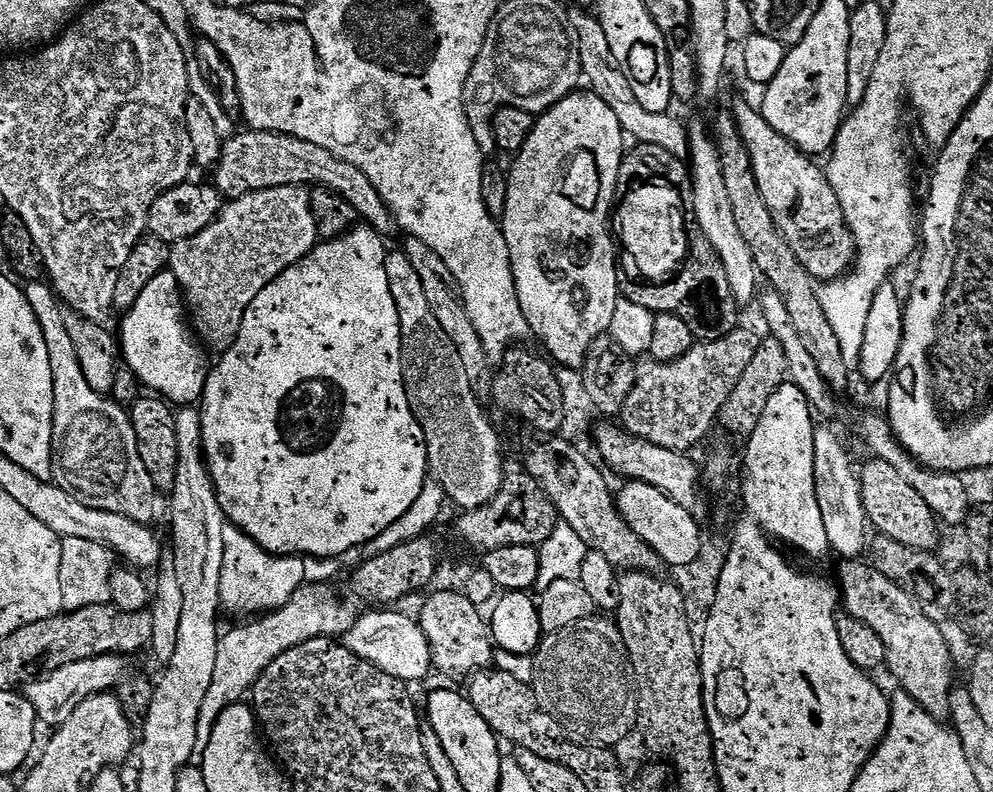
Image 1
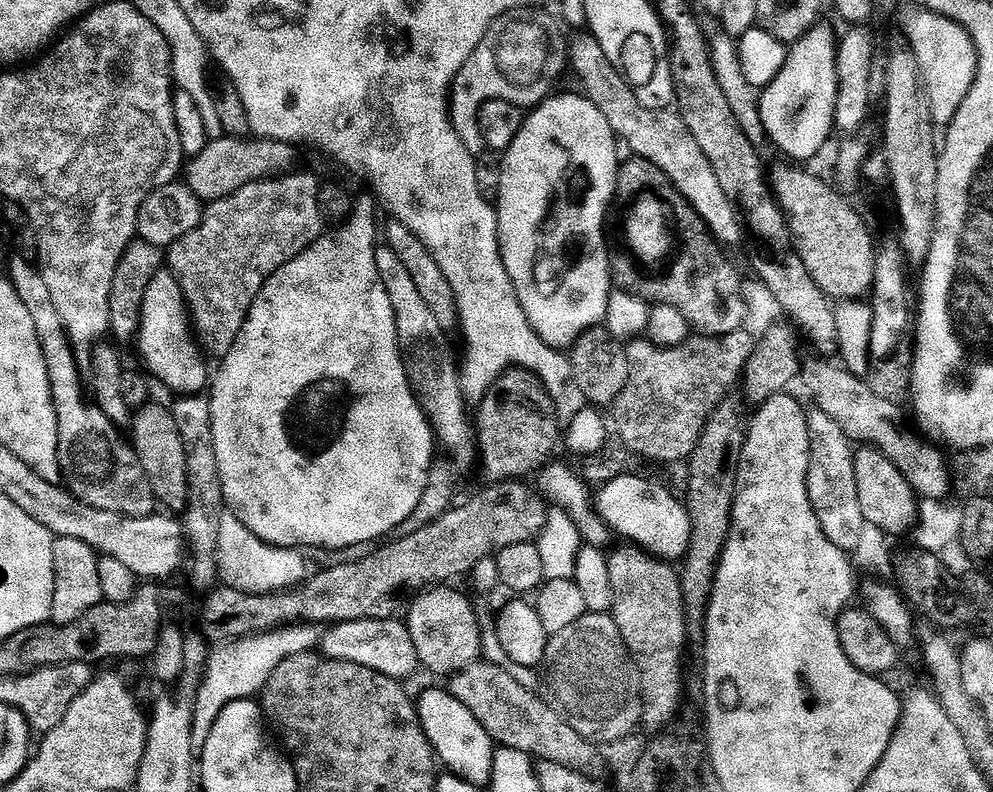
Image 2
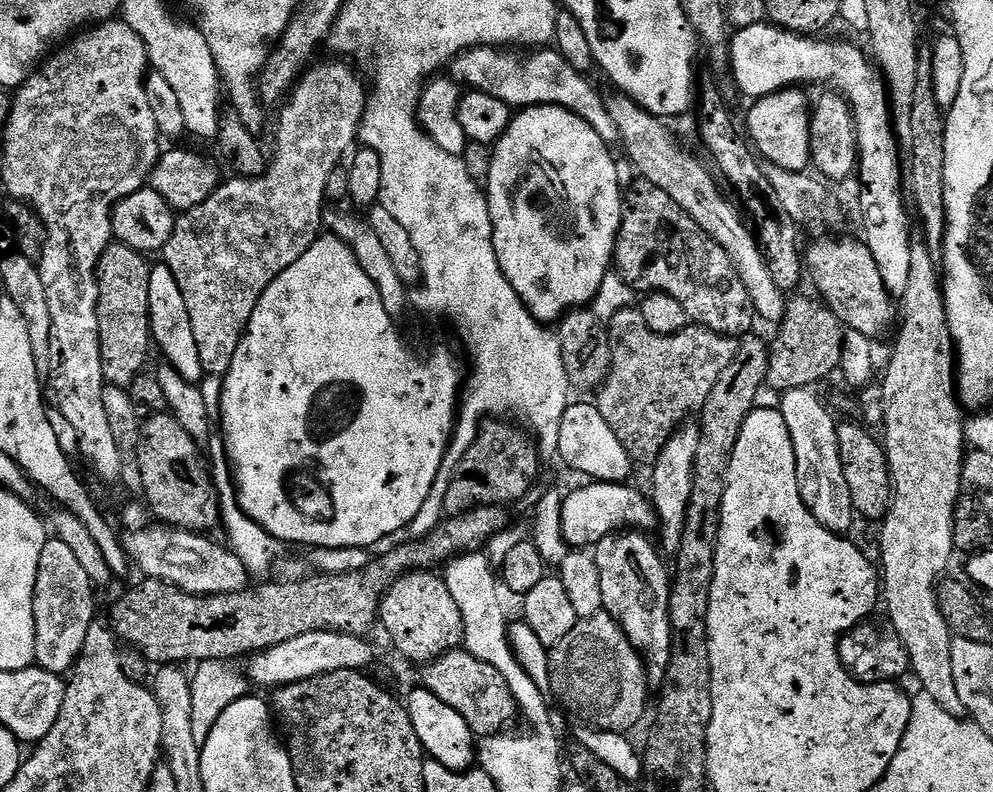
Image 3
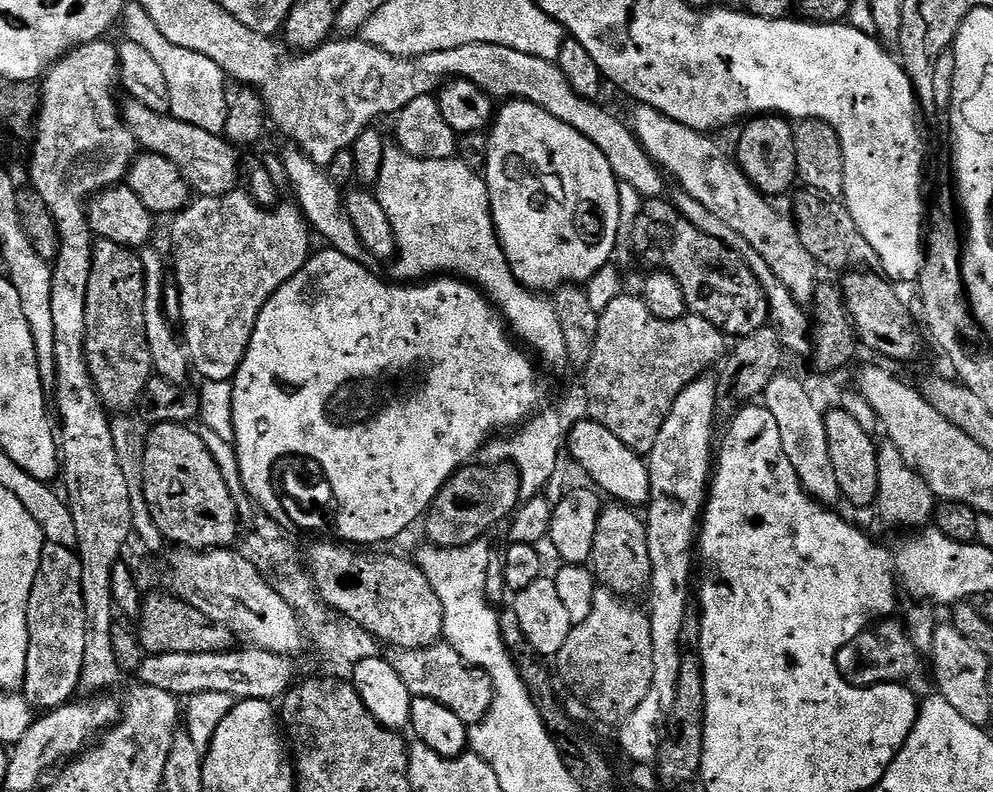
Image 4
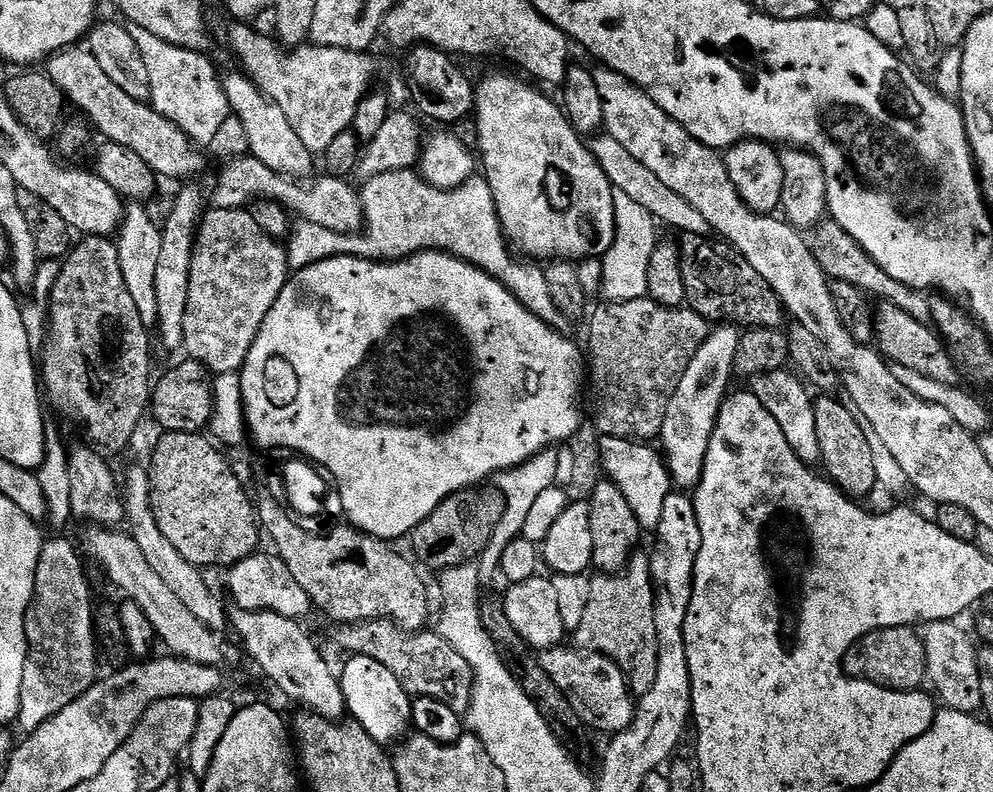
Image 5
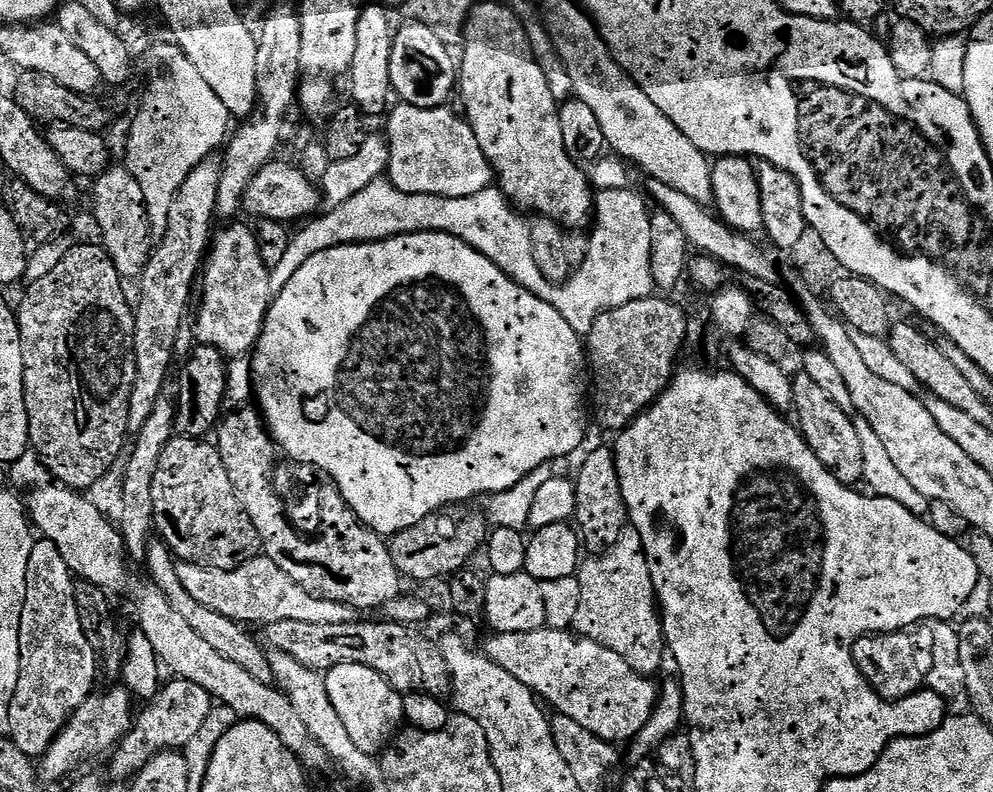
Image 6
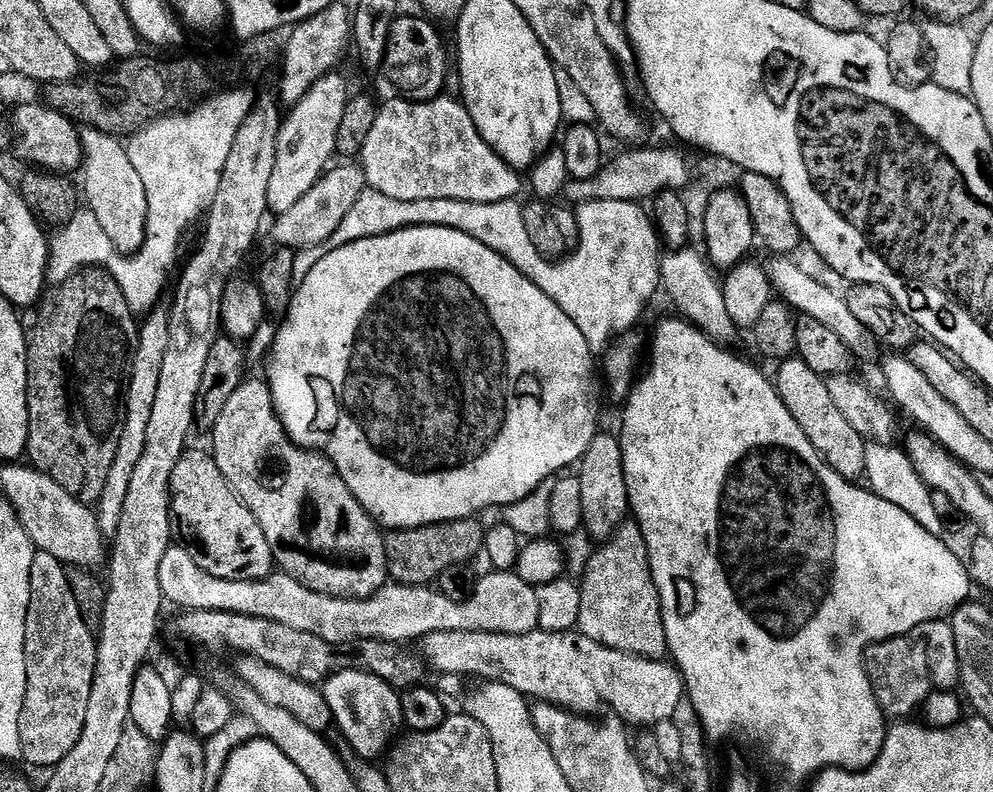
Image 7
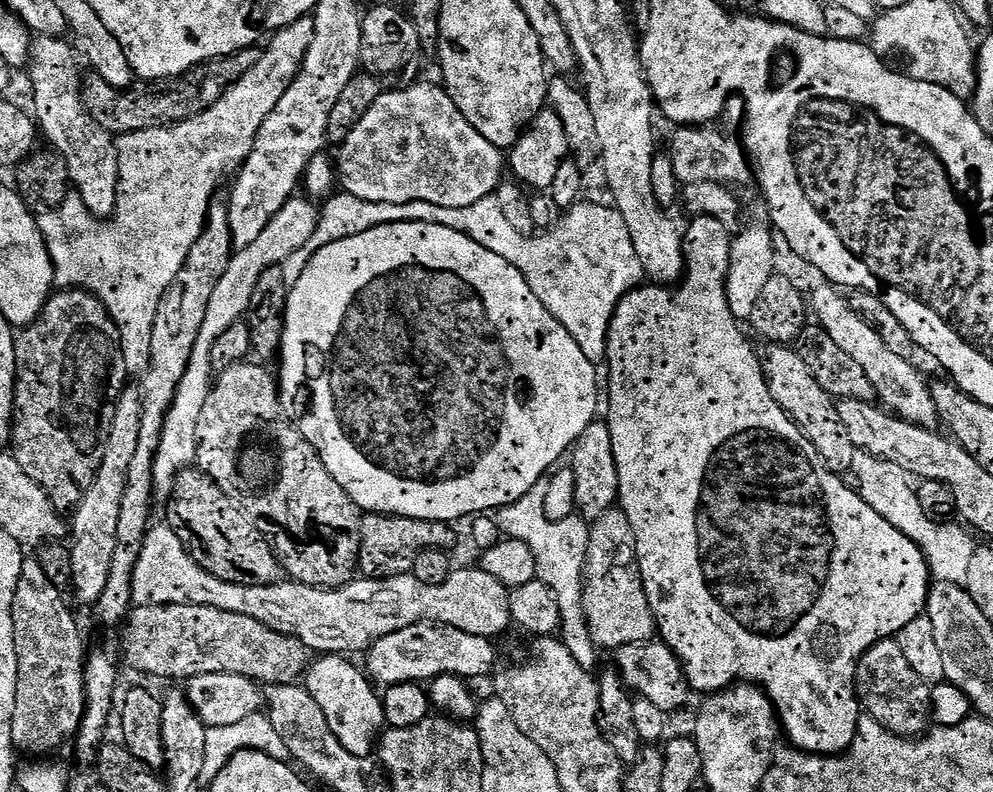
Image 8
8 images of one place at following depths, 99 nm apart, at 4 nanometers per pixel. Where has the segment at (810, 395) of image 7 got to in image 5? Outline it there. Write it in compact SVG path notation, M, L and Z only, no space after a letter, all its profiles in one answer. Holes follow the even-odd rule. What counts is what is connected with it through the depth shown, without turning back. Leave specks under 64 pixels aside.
M824 394L821 400L815 401L814 423L820 447L820 459L827 479L836 485L845 496L860 502L863 496L868 496L872 491L877 491L878 485L875 478L873 441L866 431L865 425L858 419L857 413L847 403L839 404L831 400L831 395Z

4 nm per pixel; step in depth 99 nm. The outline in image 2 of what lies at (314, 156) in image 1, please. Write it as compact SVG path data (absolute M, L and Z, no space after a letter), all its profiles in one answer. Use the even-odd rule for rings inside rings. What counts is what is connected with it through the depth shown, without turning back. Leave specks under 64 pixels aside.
M224 137L209 141L202 154L191 157L184 168L184 182L201 203L232 197L242 188L257 184L260 180L282 176L293 171L296 160L295 147L283 144L280 140L259 138L235 139Z

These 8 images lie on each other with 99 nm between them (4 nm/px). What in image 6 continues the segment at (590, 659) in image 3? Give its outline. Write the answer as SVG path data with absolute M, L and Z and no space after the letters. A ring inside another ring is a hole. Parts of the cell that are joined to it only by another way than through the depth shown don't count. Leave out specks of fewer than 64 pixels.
M624 527L607 552L588 559L578 569L582 598L578 598L578 614L574 614L572 628L576 635L598 642L614 650L614 654L622 654L636 672L655 677L664 656L666 660L664 625L658 611L648 556L644 553L638 530Z

